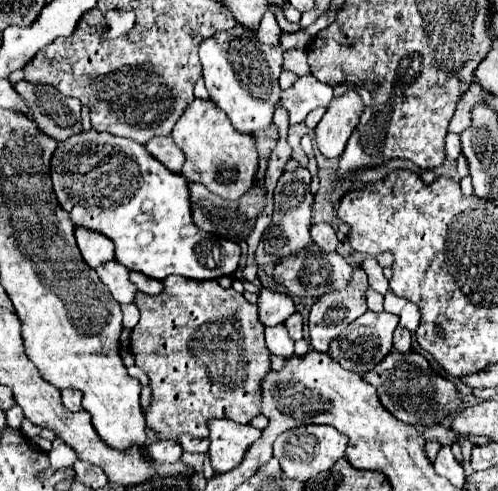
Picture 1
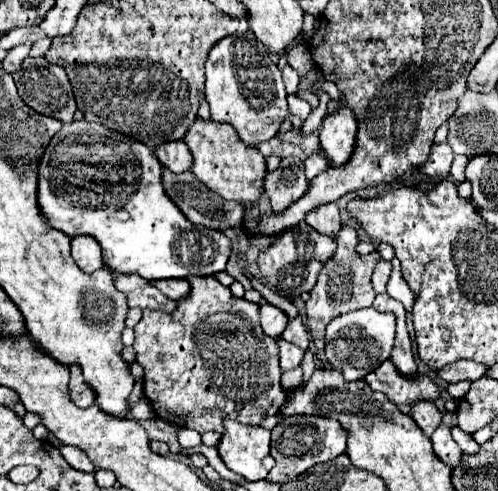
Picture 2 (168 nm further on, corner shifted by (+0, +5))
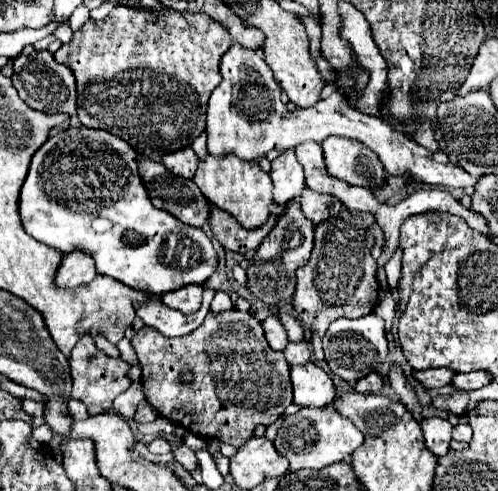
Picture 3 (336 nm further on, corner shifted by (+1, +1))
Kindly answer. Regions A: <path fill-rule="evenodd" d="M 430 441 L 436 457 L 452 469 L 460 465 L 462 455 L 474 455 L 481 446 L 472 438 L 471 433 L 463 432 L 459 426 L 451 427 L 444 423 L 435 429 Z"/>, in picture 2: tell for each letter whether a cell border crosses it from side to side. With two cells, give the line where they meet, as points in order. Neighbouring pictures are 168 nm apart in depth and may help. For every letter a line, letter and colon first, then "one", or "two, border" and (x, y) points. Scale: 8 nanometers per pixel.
A: two, border (451, 427), (450, 435), (463, 454)

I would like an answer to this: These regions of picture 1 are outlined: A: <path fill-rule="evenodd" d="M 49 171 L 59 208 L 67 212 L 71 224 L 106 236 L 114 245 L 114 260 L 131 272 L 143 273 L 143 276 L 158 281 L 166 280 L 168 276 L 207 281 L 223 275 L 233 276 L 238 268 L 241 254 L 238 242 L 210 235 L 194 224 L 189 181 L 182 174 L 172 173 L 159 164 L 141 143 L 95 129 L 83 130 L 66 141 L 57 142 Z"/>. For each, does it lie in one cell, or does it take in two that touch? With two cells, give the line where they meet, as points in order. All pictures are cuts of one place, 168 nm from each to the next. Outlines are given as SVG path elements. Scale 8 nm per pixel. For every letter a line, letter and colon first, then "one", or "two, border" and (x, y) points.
A: one

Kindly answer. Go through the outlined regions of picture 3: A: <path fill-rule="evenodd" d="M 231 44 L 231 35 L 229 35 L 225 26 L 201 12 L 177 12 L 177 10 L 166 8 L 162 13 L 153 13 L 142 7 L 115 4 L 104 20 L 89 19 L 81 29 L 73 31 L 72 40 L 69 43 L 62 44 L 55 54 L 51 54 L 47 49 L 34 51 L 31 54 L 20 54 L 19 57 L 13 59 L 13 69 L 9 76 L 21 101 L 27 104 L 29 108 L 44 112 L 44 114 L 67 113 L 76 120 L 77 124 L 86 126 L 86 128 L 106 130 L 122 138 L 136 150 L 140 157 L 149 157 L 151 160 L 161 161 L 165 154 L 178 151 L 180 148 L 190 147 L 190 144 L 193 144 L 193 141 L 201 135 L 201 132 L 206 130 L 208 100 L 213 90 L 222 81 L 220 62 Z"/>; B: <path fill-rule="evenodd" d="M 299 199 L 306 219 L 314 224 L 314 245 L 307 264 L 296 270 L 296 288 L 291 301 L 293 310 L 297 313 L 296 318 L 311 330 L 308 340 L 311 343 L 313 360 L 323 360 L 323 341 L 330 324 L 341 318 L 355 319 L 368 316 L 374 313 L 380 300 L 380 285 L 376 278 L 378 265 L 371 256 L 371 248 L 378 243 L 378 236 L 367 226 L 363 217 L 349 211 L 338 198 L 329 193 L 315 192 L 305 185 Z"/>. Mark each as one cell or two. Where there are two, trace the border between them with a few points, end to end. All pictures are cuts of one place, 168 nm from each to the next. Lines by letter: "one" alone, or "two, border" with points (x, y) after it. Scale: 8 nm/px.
A: two, border (53, 54), (57, 61), (64, 63), (72, 71), (75, 78), (75, 118)
B: two, border (343, 206), (336, 215), (314, 225)

